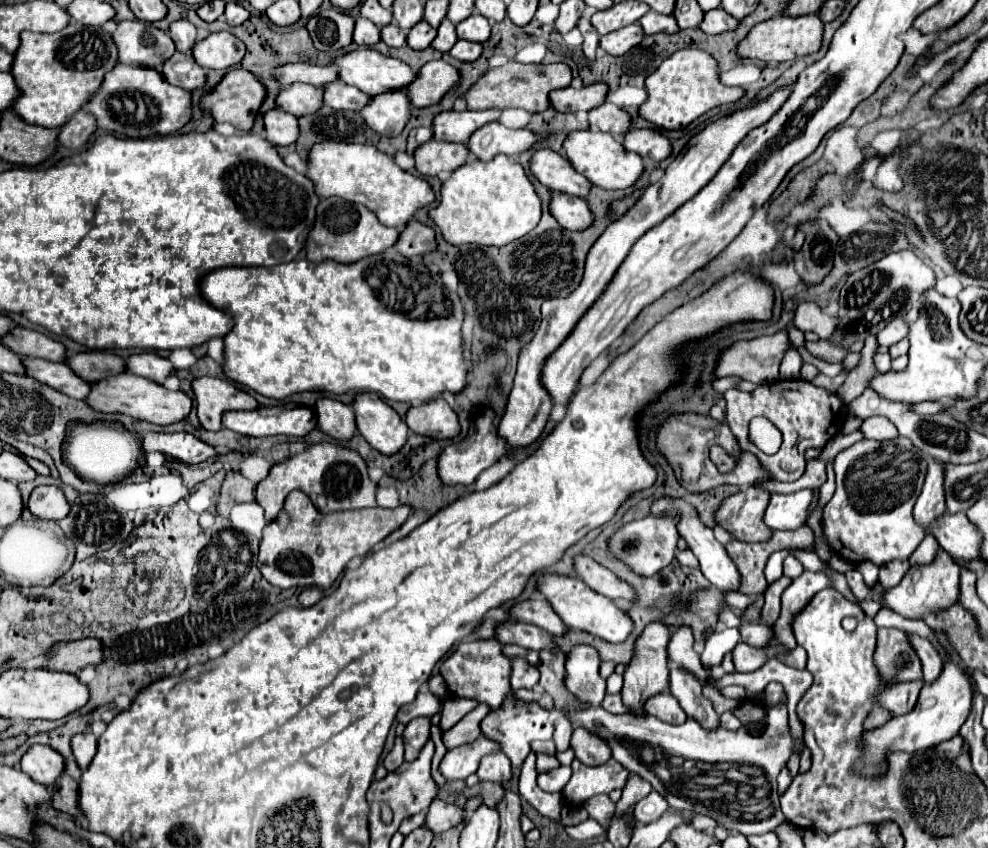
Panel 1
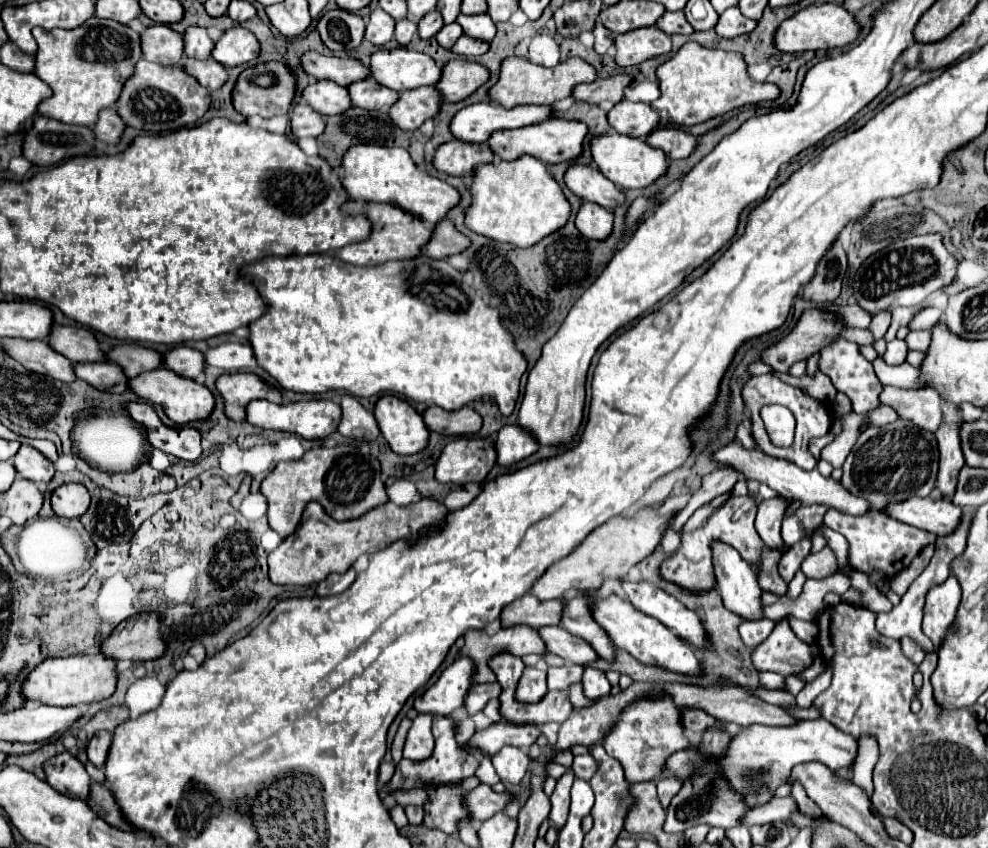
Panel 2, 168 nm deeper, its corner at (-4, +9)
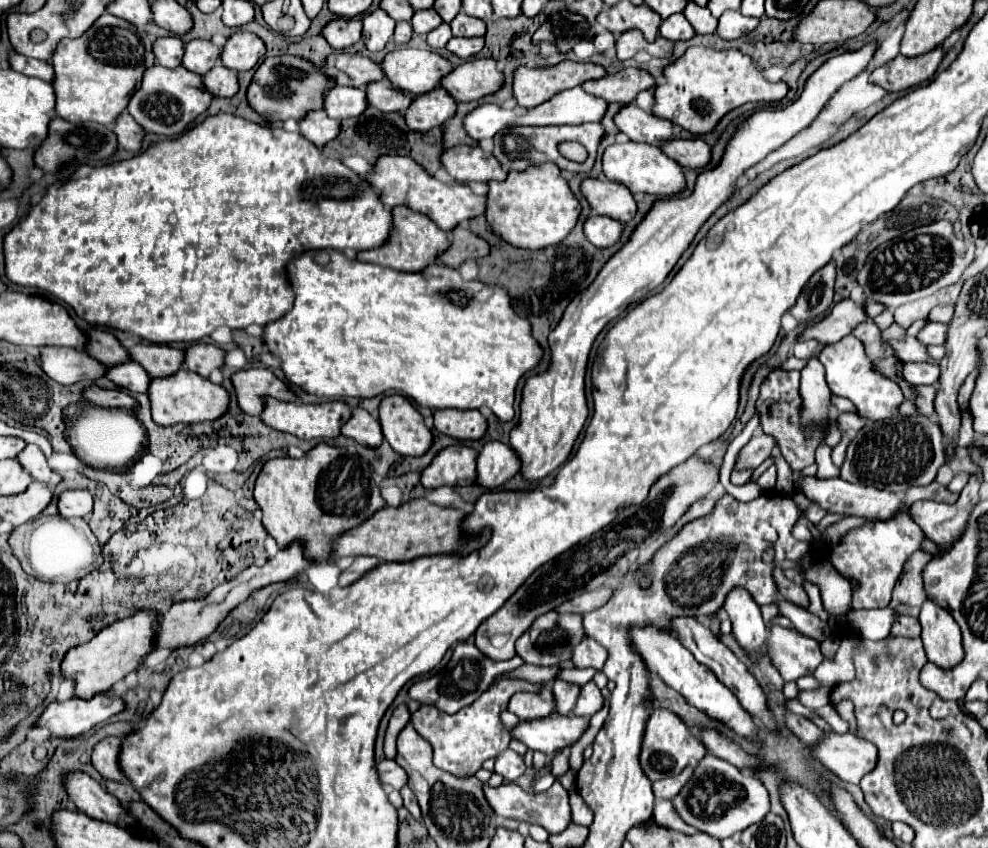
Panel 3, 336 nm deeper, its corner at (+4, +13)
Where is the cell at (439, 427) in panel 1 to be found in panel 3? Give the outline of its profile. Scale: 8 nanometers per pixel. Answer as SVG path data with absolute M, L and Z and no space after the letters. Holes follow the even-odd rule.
M447 409L447 411L433 411L435 419L435 429L457 437L457 439L481 439L483 433L487 431L487 421L485 417L477 411L459 411L459 409Z

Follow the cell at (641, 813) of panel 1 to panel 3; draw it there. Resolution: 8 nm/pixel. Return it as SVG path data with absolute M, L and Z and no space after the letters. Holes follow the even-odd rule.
M687 765L679 775L675 777L667 777L667 779L659 779L659 781L653 781L653 793L655 793L655 799L673 799L673 795L677 795L683 787L683 783L687 783L687 779L691 777L691 771L693 767Z

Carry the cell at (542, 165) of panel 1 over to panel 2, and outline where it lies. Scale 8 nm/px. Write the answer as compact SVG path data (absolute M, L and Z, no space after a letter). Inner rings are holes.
M571 167L565 175L565 185L583 201L597 203L605 209L615 209L619 203L625 203L625 193L593 167Z

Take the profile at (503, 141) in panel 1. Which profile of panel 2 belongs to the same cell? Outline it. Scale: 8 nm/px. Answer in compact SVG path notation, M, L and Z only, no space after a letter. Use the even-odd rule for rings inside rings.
M551 119L539 125L531 125L531 127L521 127L521 129L509 129L509 131L495 131L489 139L489 145L493 149L493 153L503 159L503 161L511 161L511 159L519 159L521 155L531 155L541 159L543 163L573 163L575 159L579 159L581 155L581 147L583 141L589 133L589 127L581 121L569 121L569 119Z

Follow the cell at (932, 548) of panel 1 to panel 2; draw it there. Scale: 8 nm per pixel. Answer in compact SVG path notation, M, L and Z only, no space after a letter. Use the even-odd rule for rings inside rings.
M933 545L927 547L927 549L919 555L919 559L915 559L915 563L911 563L911 569L907 567L907 571L899 573L899 575L891 581L891 589L893 589L897 595L903 595L905 589L907 589L907 587L909 587L909 585L911 585L911 583L921 575L923 567L927 567L931 555L933 555Z

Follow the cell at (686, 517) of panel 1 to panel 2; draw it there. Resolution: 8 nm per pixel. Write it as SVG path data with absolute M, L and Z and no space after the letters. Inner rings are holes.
M723 543L713 545L713 555L723 605L743 621L763 619L763 591L757 583L757 573L753 571L753 567L747 565L733 547L727 547Z

